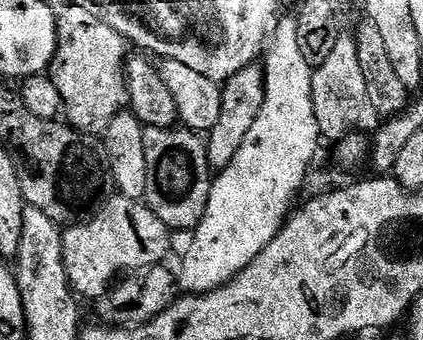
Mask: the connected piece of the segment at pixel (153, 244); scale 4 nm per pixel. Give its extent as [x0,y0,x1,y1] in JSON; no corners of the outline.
[62,196,171,299]

